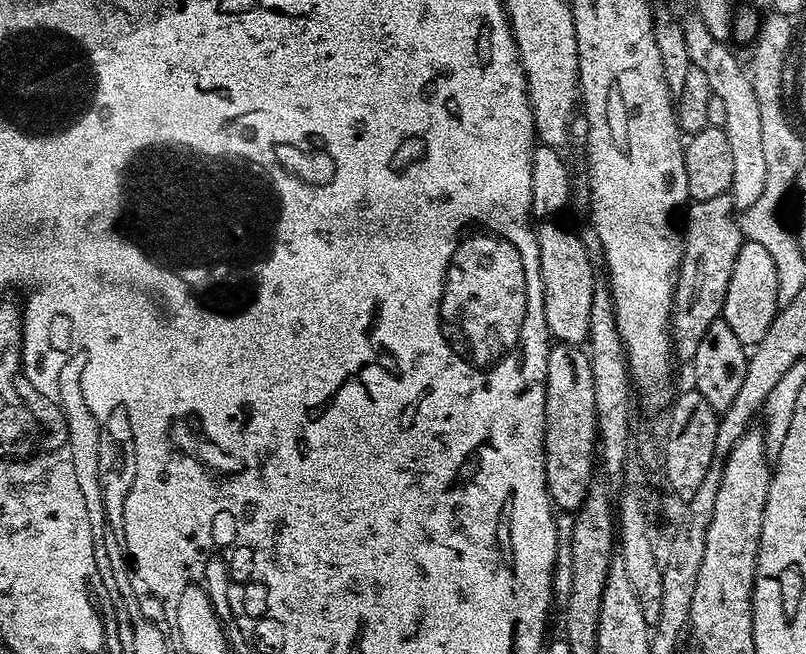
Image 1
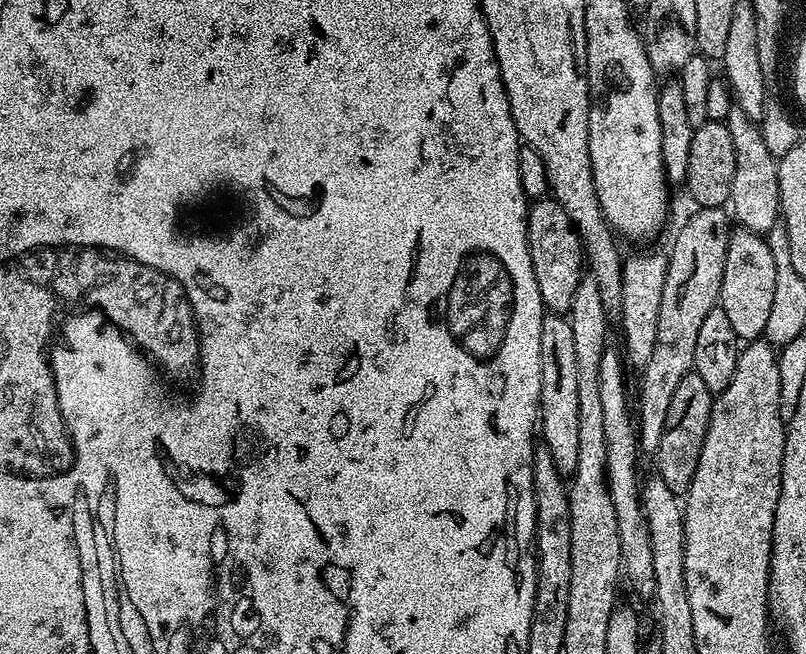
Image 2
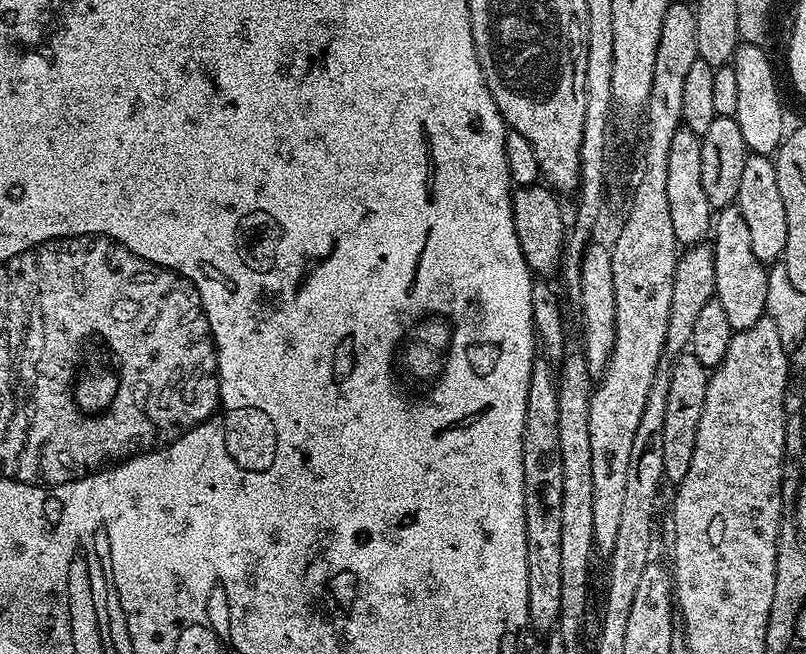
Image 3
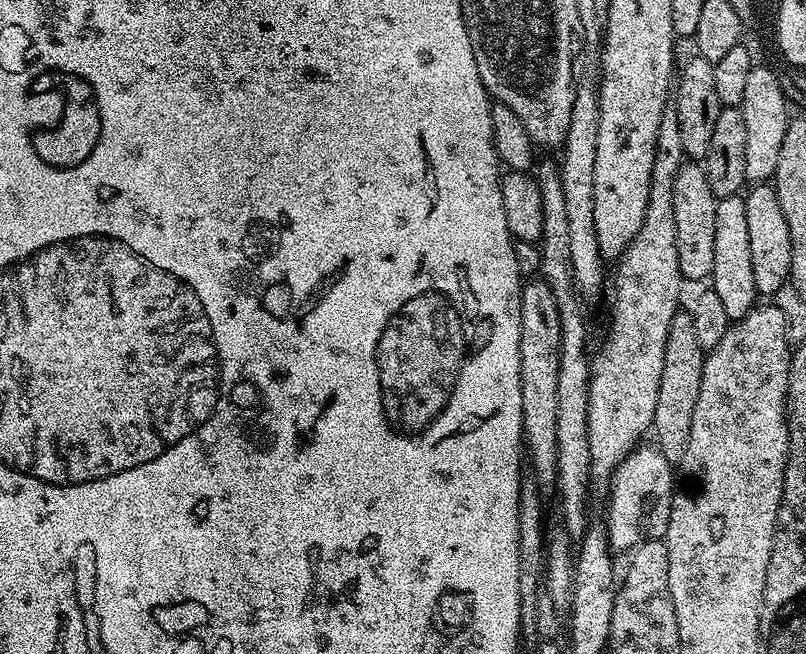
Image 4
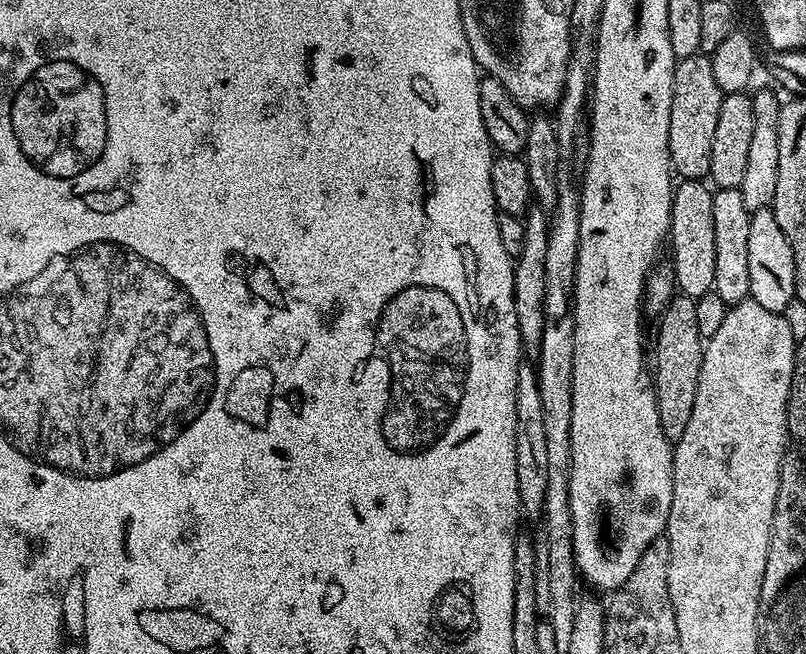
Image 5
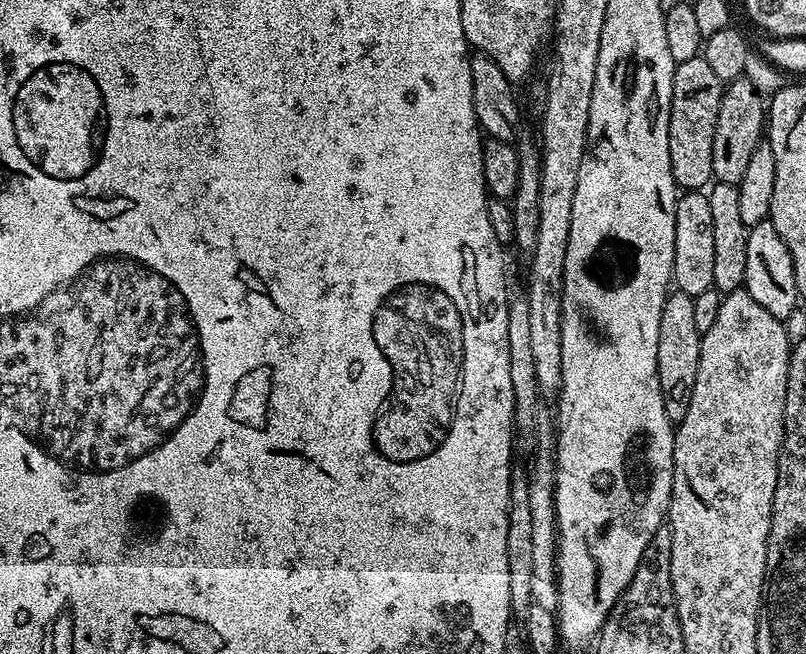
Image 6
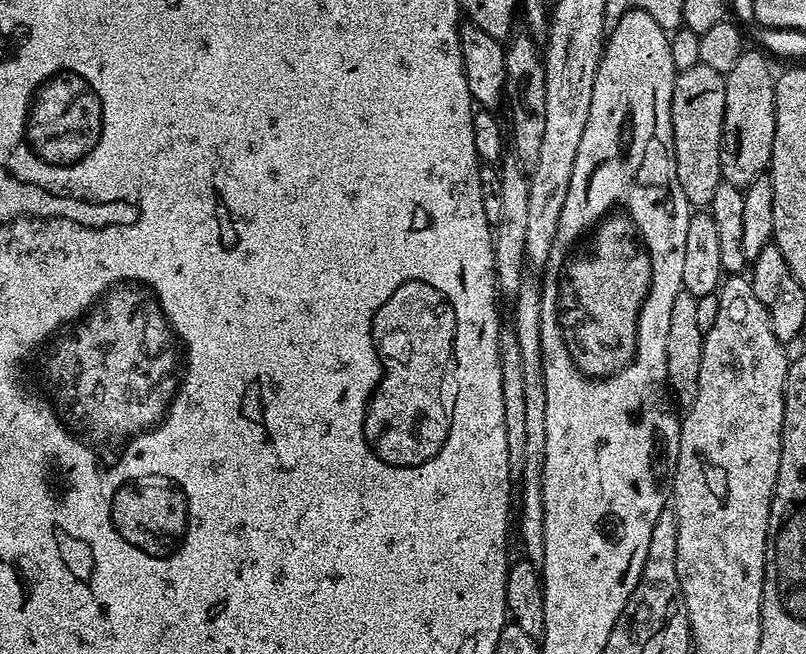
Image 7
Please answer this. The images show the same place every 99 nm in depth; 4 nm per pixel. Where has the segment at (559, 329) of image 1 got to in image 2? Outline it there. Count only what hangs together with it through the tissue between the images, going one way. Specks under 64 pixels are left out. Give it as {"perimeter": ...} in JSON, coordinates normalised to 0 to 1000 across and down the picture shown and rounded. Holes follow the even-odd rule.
{"perimeter":[[[671,303],[659,307],[655,321],[655,381],[663,407],[663,431],[667,431],[667,450],[676,472],[685,480],[702,480],[707,474],[707,465],[712,462],[712,443],[717,443],[720,427],[727,420],[727,387],[720,356],[707,339],[707,333],[702,333],[702,321],[697,321],[690,306]]]}

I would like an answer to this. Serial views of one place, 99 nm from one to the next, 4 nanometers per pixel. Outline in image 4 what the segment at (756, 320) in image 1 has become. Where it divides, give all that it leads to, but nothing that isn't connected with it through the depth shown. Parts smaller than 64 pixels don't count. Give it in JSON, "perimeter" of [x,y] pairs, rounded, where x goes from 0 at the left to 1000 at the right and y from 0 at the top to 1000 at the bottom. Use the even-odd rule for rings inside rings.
{"perimeter":[[[914,297],[892,301],[886,329],[886,407],[881,424],[881,445],[891,450],[904,491],[912,492],[931,480],[931,474],[940,465],[935,407],[931,396],[931,358],[926,347],[923,300]]]}

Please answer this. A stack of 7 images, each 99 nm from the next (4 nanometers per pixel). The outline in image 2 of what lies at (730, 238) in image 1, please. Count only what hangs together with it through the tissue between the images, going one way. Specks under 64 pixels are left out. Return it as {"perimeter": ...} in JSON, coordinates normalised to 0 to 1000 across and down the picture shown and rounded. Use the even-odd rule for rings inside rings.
{"perimeter":[[[865,317],[864,326],[850,339],[834,373],[834,385],[828,387],[829,411],[826,431],[821,437],[821,468],[816,468],[816,511],[811,517],[811,535],[804,552],[797,560],[799,569],[794,575],[794,639],[792,633],[793,690],[804,700],[813,699],[816,682],[821,682],[821,657],[826,657],[826,631],[831,627],[831,615],[836,609],[836,596],[841,584],[860,567],[861,528],[866,524],[871,492],[876,480],[886,474],[893,463],[896,443],[896,413],[901,413],[901,385],[911,347],[904,326],[898,318]]]}

